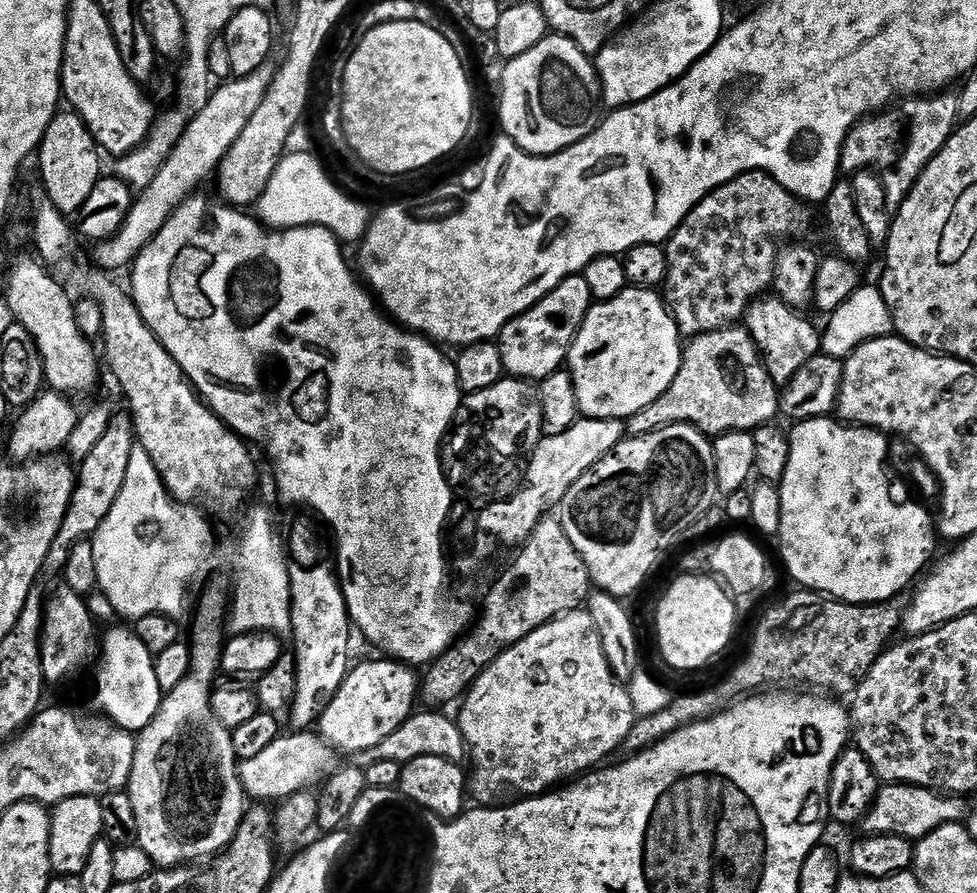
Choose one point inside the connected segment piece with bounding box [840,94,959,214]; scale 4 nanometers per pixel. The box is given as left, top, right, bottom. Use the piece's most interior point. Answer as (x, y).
(934, 118)

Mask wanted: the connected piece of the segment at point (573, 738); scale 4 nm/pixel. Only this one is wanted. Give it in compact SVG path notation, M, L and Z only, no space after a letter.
M586 610L578 612L567 612L565 616L559 616L552 620L546 626L534 630L526 638L519 640L514 646L505 648L500 653L499 658L494 663L489 664L484 672L472 683L466 695L463 697L464 705L460 708L458 723L460 733L464 739L466 749L467 763L472 763L472 769L469 767L466 772L466 788L476 799L475 803L480 806L492 806L503 796L512 796L520 798L531 798L533 796L545 795L549 790L579 777L581 774L587 774L597 766L605 763L604 756L612 756L618 753L624 747L624 739L630 734L630 730L637 722L637 714L634 706L631 704L631 694L625 685L617 680L616 675L610 670L610 662L606 662L606 650L602 650L602 638L594 626L594 618Z

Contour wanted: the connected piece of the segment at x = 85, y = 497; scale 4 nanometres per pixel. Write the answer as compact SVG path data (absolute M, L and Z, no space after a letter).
M113 415L106 434L98 441L98 446L90 450L86 459L79 461L78 475L74 480L72 497L68 503L66 514L62 518L62 526L50 546L50 554L46 554L44 572L50 579L56 580L65 575L70 558L70 550L78 542L96 535L96 531L106 522L106 514L118 502L118 494L122 494L122 482L126 482L126 470L130 470L130 454L138 447L135 431L132 427L131 415Z

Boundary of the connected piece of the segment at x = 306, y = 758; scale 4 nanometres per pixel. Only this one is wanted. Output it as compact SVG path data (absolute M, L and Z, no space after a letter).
M296 730L291 734L293 736L281 734L274 742L270 742L270 746L266 746L266 750L262 750L262 754L258 754L258 758L239 761L240 781L245 793L251 799L253 796L253 801L283 802L289 796L312 786L308 784L319 785L337 770L338 752L323 736L312 730Z

